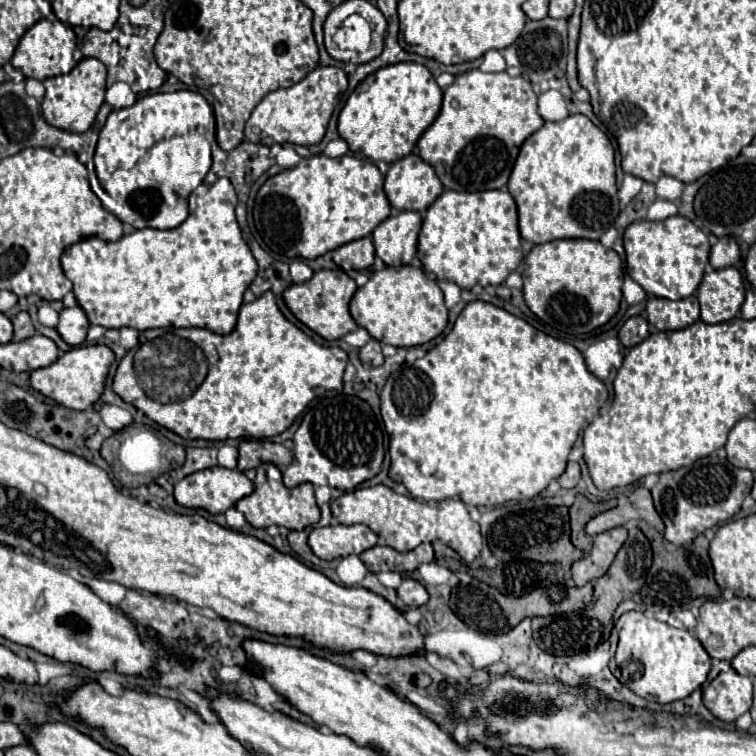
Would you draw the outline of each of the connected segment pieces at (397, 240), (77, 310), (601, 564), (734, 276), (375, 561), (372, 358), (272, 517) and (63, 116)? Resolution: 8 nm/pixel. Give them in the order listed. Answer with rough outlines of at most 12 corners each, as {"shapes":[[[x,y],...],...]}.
{"shapes":[[[417,211],[385,219],[373,231],[377,257],[391,267],[417,253]],[[79,305],[59,313],[57,331],[65,343],[81,345],[89,319]],[[625,527],[595,535],[571,567],[575,585],[599,579],[627,539]],[[735,267],[703,277],[705,323],[735,319],[745,299]],[[421,543],[401,553],[375,545],[359,557],[371,573],[409,573],[433,561],[433,547]],[[371,339],[361,347],[363,365],[383,365],[381,343]],[[271,463],[235,507],[253,527],[303,531],[319,521],[313,485],[287,489]],[[85,57],[43,81],[41,111],[73,133],[93,125],[105,101],[105,65]]]}

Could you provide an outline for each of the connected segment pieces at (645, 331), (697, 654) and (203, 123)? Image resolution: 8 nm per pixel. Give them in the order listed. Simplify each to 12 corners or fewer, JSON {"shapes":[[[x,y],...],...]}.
{"shapes":[[[637,315],[619,331],[623,347],[631,349],[649,335],[649,323]],[[664,604],[629,611],[621,683],[657,703],[707,681],[711,657]],[[199,93],[109,113],[90,187],[137,229],[173,229],[212,165]]]}

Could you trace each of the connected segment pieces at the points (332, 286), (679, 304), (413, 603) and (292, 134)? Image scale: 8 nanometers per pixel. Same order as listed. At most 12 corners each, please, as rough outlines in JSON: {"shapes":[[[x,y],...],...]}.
{"shapes":[[[321,269],[287,287],[287,307],[323,339],[357,329],[345,271]],[[651,297],[647,321],[659,331],[699,321],[697,297]],[[411,577],[401,581],[397,597],[409,607],[429,601],[427,589]],[[317,67],[253,109],[245,139],[317,145],[341,91],[339,67]]]}

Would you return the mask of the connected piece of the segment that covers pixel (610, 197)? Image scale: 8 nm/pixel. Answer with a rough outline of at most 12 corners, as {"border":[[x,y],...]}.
{"border":[[585,115],[521,145],[521,237],[599,239],[619,215],[613,145]]}

